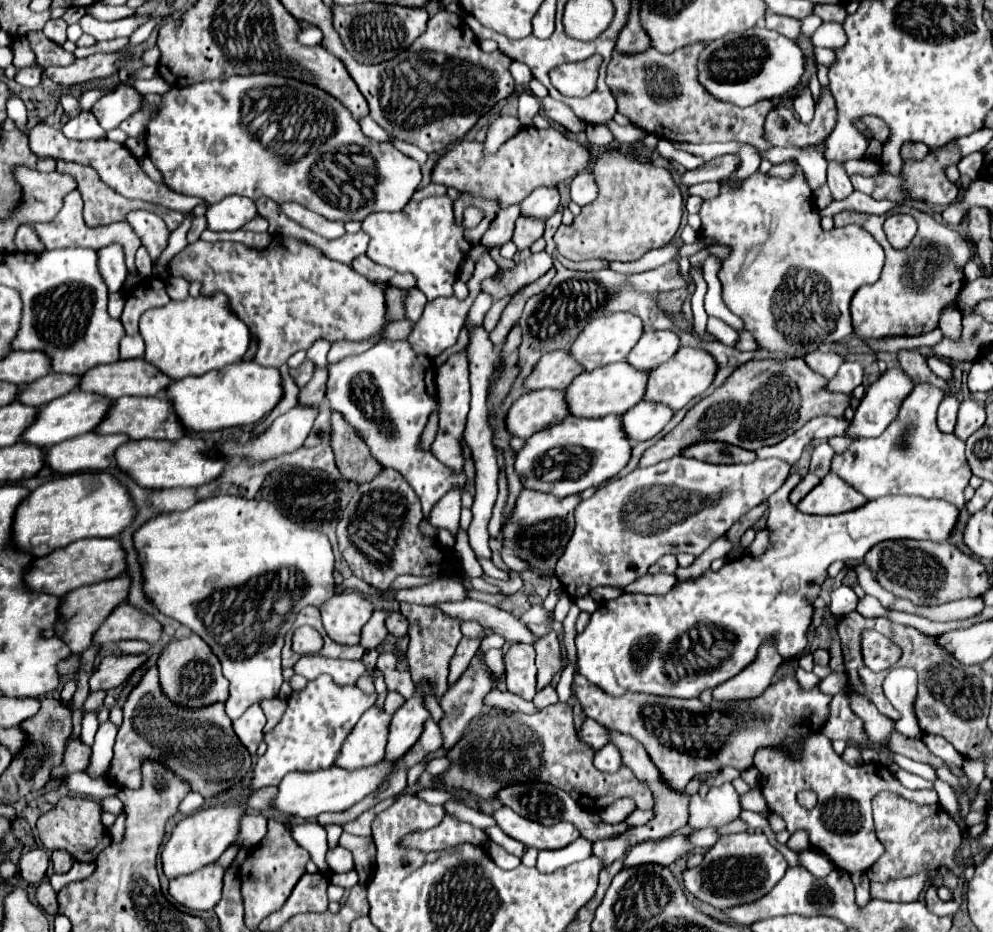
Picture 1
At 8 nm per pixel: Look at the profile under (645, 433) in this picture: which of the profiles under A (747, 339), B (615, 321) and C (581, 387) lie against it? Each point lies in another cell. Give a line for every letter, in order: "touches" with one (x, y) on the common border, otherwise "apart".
A: apart
B: apart
C: touches (632, 407)

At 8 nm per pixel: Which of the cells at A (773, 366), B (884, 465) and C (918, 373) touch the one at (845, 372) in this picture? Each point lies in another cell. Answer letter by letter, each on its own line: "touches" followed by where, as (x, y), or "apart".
A: touches (834, 391)
B: apart
C: apart

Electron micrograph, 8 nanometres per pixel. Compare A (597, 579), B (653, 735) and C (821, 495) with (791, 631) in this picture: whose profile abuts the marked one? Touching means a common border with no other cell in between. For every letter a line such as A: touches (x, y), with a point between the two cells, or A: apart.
A: touches (778, 489)
B: touches (632, 691)
C: touches (829, 514)

